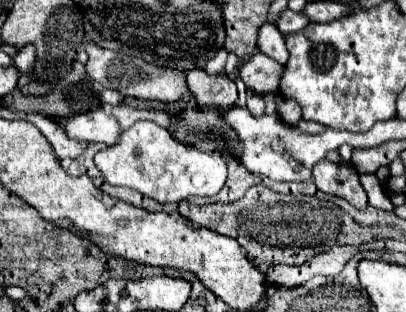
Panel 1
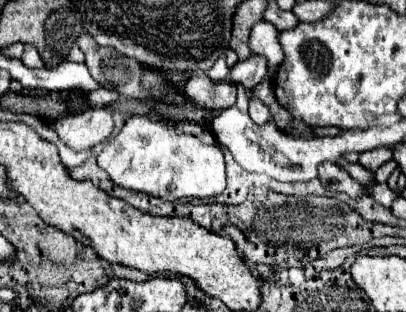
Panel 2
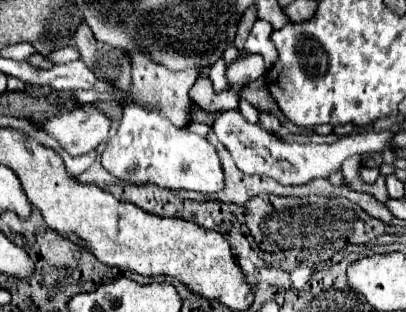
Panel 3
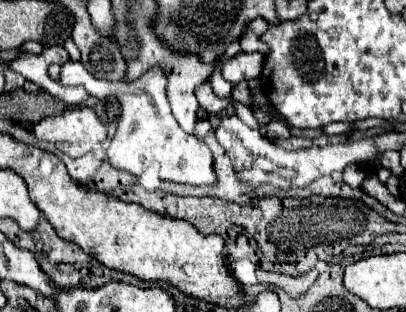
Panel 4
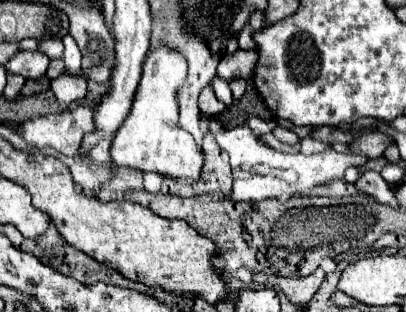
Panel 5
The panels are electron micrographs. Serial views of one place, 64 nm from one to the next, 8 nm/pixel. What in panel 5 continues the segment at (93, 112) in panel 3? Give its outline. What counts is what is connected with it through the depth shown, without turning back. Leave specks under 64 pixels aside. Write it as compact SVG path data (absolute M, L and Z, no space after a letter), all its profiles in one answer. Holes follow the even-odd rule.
M78 106L60 114L42 116L38 120L26 120L18 132L32 146L52 146L66 156L78 156L84 134L96 128L92 124L92 114L90 106Z

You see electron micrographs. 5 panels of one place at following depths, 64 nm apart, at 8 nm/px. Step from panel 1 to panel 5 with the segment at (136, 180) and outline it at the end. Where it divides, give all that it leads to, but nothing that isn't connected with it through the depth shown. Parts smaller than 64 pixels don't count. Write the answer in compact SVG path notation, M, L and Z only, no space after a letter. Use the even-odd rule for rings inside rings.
M158 48L146 58L136 96L132 100L132 114L128 114L128 120L124 120L124 124L118 128L110 146L110 156L116 166L126 166L142 172L158 172L170 178L200 180L204 150L196 146L194 138L178 124L176 90L184 78L186 60L182 54Z

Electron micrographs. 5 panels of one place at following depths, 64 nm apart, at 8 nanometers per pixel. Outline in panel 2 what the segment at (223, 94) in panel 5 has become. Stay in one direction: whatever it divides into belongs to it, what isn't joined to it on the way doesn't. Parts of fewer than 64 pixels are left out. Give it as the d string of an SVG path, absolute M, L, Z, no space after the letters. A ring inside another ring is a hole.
M220 56L214 66L208 70L208 76L218 82L218 80L226 80L228 78L228 66L226 66L226 56Z

